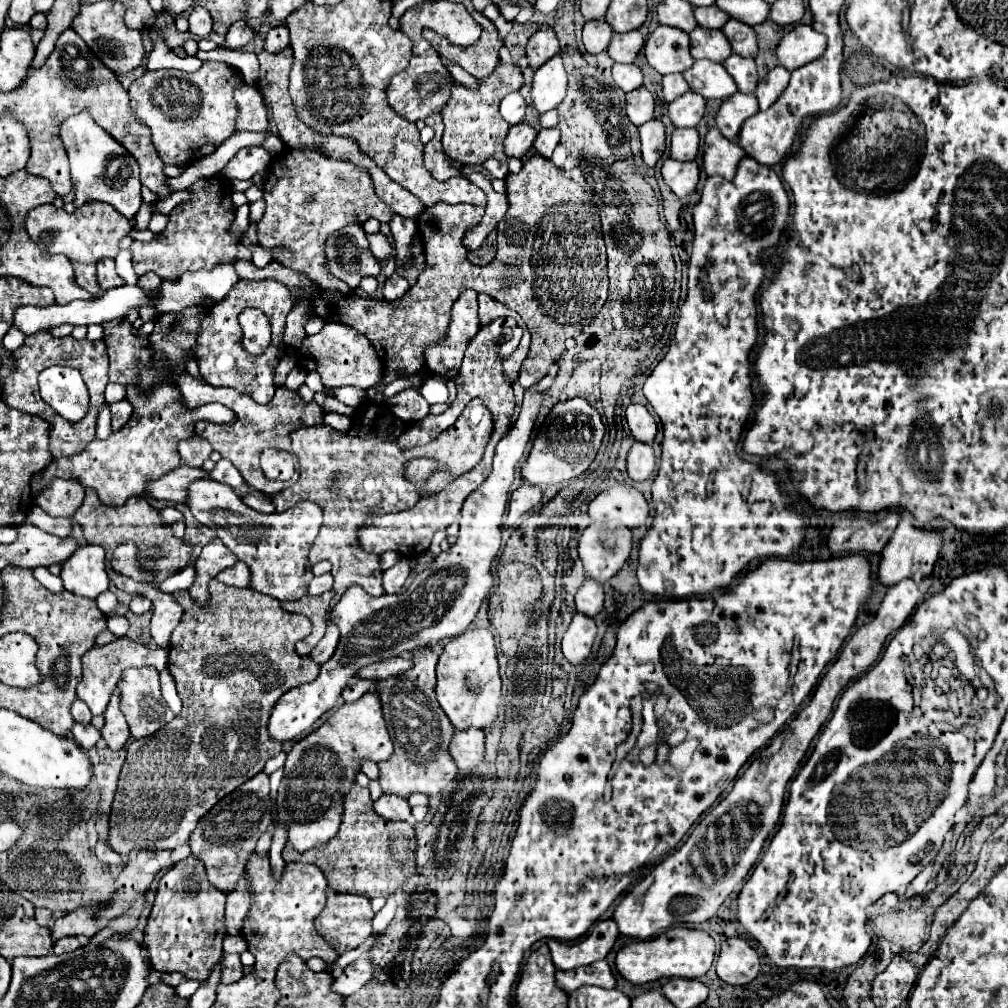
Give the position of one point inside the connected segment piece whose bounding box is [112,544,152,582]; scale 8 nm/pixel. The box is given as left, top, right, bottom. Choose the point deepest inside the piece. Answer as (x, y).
(124, 561)

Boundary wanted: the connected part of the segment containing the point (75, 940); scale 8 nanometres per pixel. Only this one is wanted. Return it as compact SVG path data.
M66 936L66 938L60 938L56 944L54 944L54 954L66 954L66 952L72 952L76 948L80 948L80 938L78 936Z

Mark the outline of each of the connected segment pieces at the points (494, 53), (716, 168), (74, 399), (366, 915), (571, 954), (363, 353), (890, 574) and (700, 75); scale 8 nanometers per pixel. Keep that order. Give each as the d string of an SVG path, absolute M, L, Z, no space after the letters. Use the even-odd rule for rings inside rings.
M472 10L472 16L482 24L482 36L480 40L474 44L474 46L456 46L456 44L450 44L448 40L444 40L444 36L424 28L422 36L436 48L436 52L440 54L440 58L444 60L450 60L450 62L456 62L458 66L462 66L468 74L476 76L478 80L484 80L486 76L492 74L492 70L498 66L500 62L500 48L504 46L502 44L502 38L496 30L496 26L480 12Z
M710 128L704 140L704 170L708 176L722 176L732 180L736 176L738 162L746 152L734 142L720 134L718 128Z
M50 366L38 374L40 396L66 420L80 420L88 412L88 390L80 372Z
M332 894L316 918L316 930L338 954L344 954L358 948L372 934L372 918L374 912L368 898Z
M610 918L610 920L598 920L592 926L592 930L576 942L550 940L548 946L552 952L554 966L558 970L572 970L572 968L586 966L586 964L606 958L616 938L618 938L618 926Z
M326 322L318 334L304 338L298 348L298 366L304 370L316 370L322 376L324 386L356 386L368 390L382 378L382 364L372 344L360 332L340 322Z
M898 524L894 530L890 542L882 550L882 560L878 568L878 578L886 586L894 586L900 578L914 578L920 580L922 576L930 574L934 568L934 562L938 560L940 548L942 548L942 532L936 528L916 528L912 524Z
M696 60L690 70L684 72L684 78L692 92L702 94L704 98L728 98L738 88L726 68L712 60Z

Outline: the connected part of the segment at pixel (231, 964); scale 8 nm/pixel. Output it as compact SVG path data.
M224 954L224 960L222 960L222 980L224 984L230 984L230 982L236 982L244 976L244 966L240 962L240 956L238 954Z

